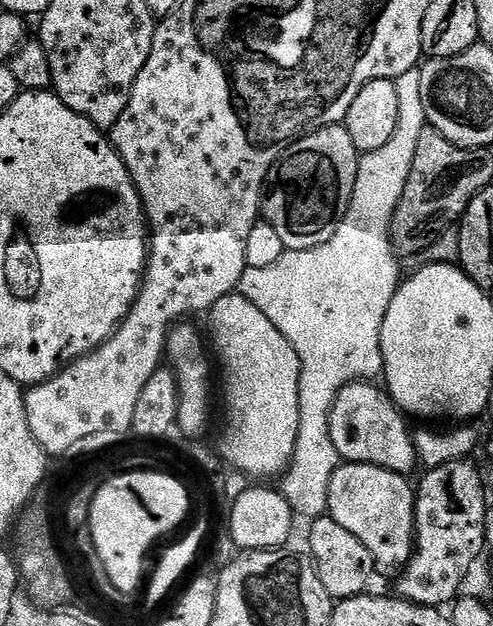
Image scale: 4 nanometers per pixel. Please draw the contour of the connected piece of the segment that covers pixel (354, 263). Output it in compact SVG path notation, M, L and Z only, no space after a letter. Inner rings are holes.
M419 69L406 72L395 79L395 83L398 88L398 128L394 128L394 136L390 136L390 141L383 148L378 148L378 152L361 157L352 199L346 216L338 224L338 232L334 232L326 244L318 244L318 248L285 250L282 260L270 264L270 268L248 268L238 287L239 294L250 300L254 308L259 308L270 319L270 324L274 324L274 328L278 328L278 332L282 332L282 336L294 344L294 352L298 352L300 427L296 451L282 478L282 493L292 506L293 513L305 520L321 517L327 511L330 480L342 462L334 448L334 440L330 440L330 412L338 392L352 382L376 380L384 373L380 343L382 320L386 320L386 308L390 308L390 300L394 300L396 287L402 281L390 237L392 217L406 188L410 164L414 164L414 144L418 144L418 136L422 136L428 126L426 108L422 108L422 76Z

